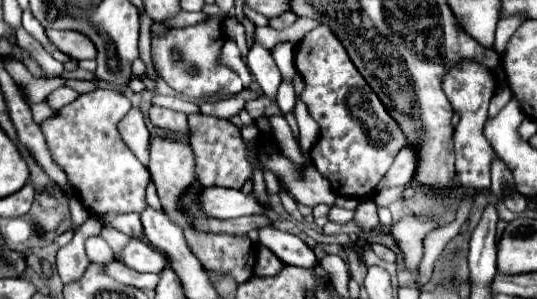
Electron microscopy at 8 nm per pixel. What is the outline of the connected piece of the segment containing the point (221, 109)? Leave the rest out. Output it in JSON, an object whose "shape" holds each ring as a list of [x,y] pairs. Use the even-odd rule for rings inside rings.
{"shape":[[[242,90],[238,96],[226,98],[226,100],[214,100],[214,102],[202,102],[200,104],[200,112],[202,114],[210,114],[216,118],[230,118],[234,114],[238,114],[246,102],[260,98],[262,94],[252,92],[252,90]]]}

